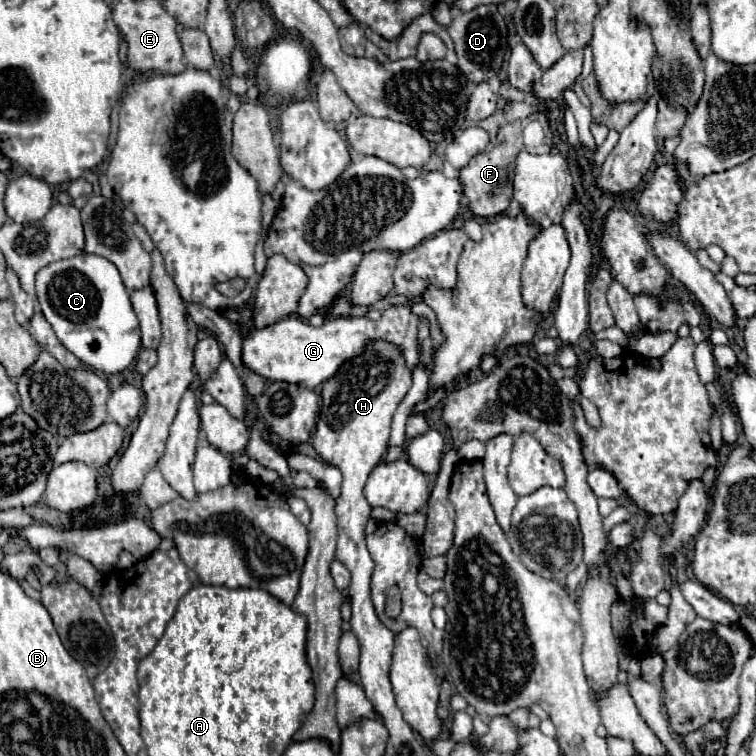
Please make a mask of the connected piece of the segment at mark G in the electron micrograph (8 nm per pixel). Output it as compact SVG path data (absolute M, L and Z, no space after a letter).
M389 307L383 311L383 317L379 321L371 321L367 317L335 317L325 319L321 327L313 327L307 321L291 315L263 329L245 333L241 359L249 371L269 381L287 381L303 385L307 389L315 389L323 381L331 379L343 361L359 355L369 341L385 339L401 349L407 367L413 369L419 363L417 323L419 317L413 315L409 307Z

